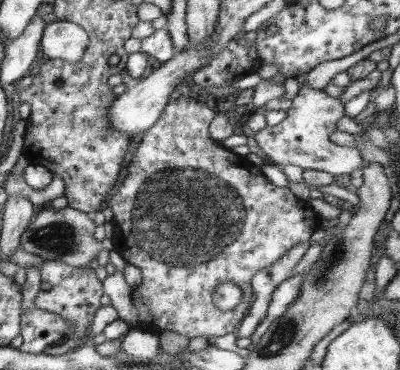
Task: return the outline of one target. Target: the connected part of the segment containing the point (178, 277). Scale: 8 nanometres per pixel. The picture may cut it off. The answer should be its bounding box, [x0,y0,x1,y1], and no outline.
[106,97,321,339]

